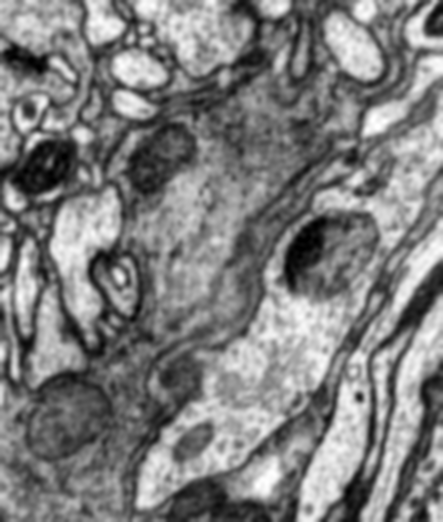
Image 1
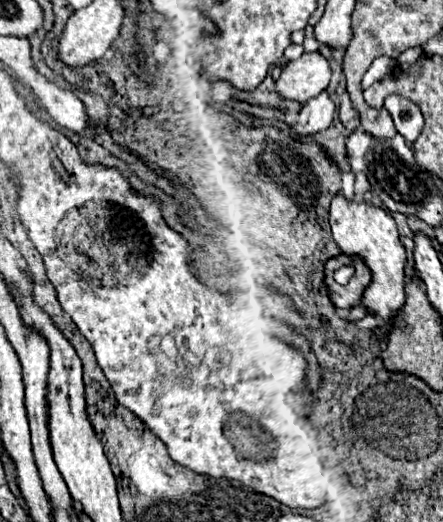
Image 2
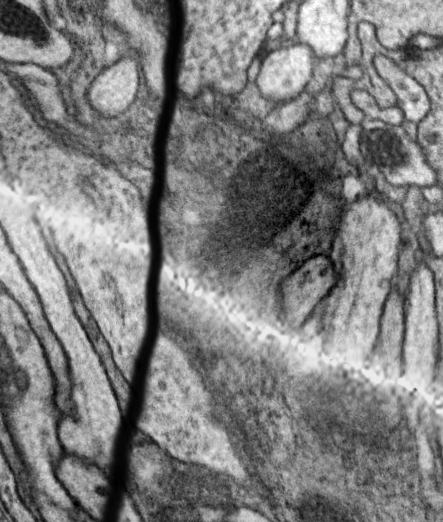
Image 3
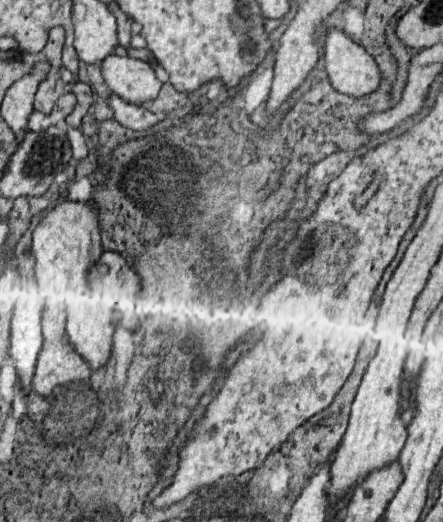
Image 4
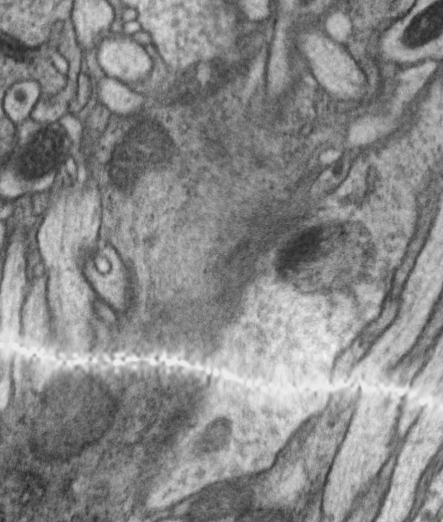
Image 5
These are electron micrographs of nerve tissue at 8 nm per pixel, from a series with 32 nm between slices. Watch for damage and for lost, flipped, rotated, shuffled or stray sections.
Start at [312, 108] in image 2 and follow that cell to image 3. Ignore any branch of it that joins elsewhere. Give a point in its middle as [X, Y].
[287, 117]

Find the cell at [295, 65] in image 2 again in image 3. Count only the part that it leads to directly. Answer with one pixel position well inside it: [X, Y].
[283, 75]

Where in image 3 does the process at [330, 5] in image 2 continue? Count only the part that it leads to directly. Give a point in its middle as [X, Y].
[320, 26]

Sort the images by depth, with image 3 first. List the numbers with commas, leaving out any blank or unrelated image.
3, 4, 5, 1, 2

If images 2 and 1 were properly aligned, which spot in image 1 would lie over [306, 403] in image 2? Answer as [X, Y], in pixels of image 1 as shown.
[151, 402]

